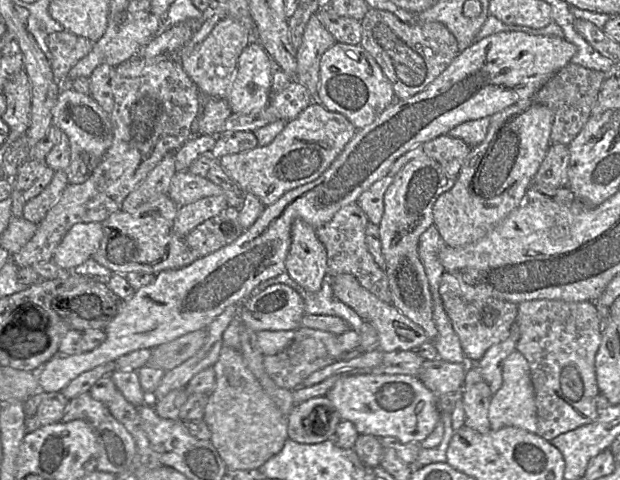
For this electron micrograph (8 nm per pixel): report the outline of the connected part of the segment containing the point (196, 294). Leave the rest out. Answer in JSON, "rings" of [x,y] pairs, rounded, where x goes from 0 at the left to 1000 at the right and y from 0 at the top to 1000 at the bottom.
{"rings":[[[805,67],[805,69],[785,75],[776,83],[766,85],[752,104],[744,108],[729,127],[729,131],[682,190],[669,196],[668,200],[658,206],[635,210],[635,215],[627,223],[624,223],[603,254],[600,254],[597,260],[584,269],[576,271],[571,285],[558,300],[552,317],[545,323],[545,327],[535,338],[535,342],[529,348],[529,352],[515,371],[511,371],[510,375],[500,381],[482,388],[469,398],[465,398],[453,413],[450,413],[444,423],[426,431],[423,444],[419,446],[416,456],[410,463],[410,467],[403,471],[398,479],[394,479],[394,483],[377,504],[365,510],[363,515],[353,519],[348,525],[344,525],[337,531],[319,538],[303,554],[298,554],[290,560],[263,563],[253,569],[247,590],[237,596],[227,598],[216,610],[213,621],[206,625],[200,625],[197,642],[168,683],[171,706],[158,723],[155,723],[148,731],[123,738],[123,740],[92,740],[92,742],[87,742],[84,748],[81,748],[77,754],[74,754],[58,775],[61,794],[69,815],[71,817],[89,817],[89,815],[98,817],[103,806],[106,806],[116,792],[119,792],[129,779],[139,773],[144,773],[160,760],[171,758],[171,756],[184,756],[192,744],[200,742],[218,729],[247,727],[252,721],[274,713],[305,692],[311,692],[323,685],[332,688],[335,677],[350,658],[353,658],[368,638],[373,638],[373,635],[389,638],[389,633],[394,627],[397,627],[402,619],[411,613],[411,604],[419,590],[432,581],[447,577],[452,571],[461,567],[460,544],[469,510],[469,475],[476,458],[479,456],[489,458],[497,467],[500,467],[506,477],[511,477],[513,473],[521,471],[523,467],[534,460],[539,448],[550,433],[553,433],[561,425],[574,423],[579,408],[585,400],[589,400],[592,394],[595,394],[600,383],[603,383],[608,375],[626,365],[634,340],[652,319],[655,319],[656,315],[663,313],[665,308],[669,308],[671,304],[681,298],[690,296],[711,281],[718,281],[724,277],[727,269],[731,269],[740,258],[745,258],[748,254],[760,252],[760,250],[771,250],[781,244],[794,244],[797,238],[810,231],[811,227],[840,208],[858,206],[858,202],[865,196],[865,192],[869,185],[873,185],[902,146],[905,146],[910,138],[913,138],[921,127],[923,119],[929,113],[929,108],[931,108],[931,98],[926,92],[916,88],[911,79],[903,79],[897,75],[856,73],[847,67]]]}

